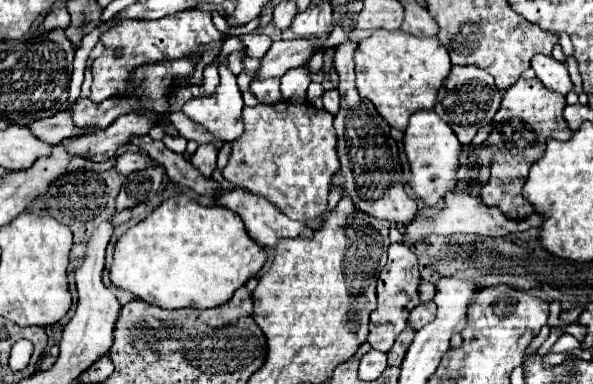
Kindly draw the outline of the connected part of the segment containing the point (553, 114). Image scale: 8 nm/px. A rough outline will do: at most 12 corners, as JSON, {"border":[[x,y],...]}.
{"border":[[539,78],[507,88],[485,146],[481,188],[511,220],[533,214],[521,196],[545,140],[573,136],[565,96]]}

